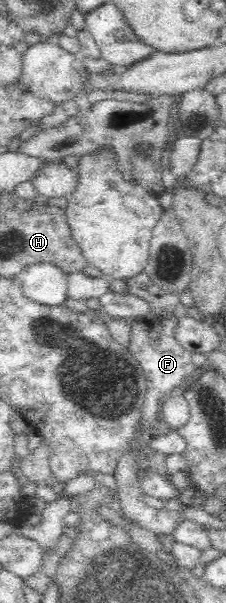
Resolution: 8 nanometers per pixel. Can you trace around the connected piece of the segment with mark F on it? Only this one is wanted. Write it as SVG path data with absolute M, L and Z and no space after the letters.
M145 272L130 279L126 284L126 293L142 298L148 303L148 310L142 316L129 320L130 334L127 349L134 355L142 367L147 380L146 404L143 416L136 426L148 426L149 421L159 421L159 407L166 397L176 393L195 374L197 369L191 361L191 353L178 341L175 335L180 321L193 315L193 312L184 307L176 295L160 291Z

